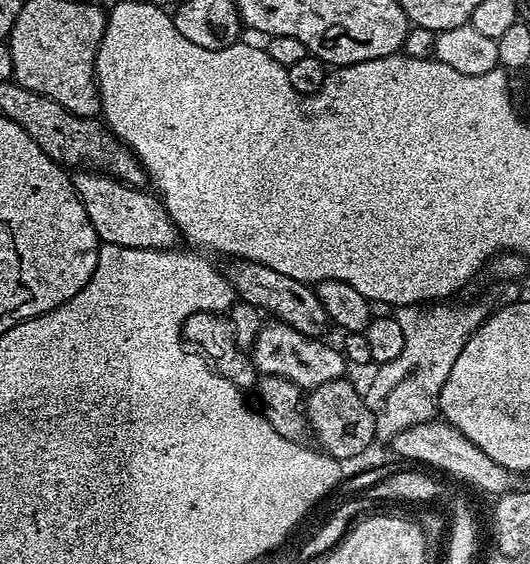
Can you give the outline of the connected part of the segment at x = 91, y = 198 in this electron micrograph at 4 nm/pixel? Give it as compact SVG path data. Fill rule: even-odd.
M93 169L79 170L73 180L76 193L84 205L84 213L88 213L88 221L92 221L92 229L96 229L102 243L164 251L173 248L177 244L174 242L179 242L180 232L170 219L166 206L149 190L131 187L115 176Z

